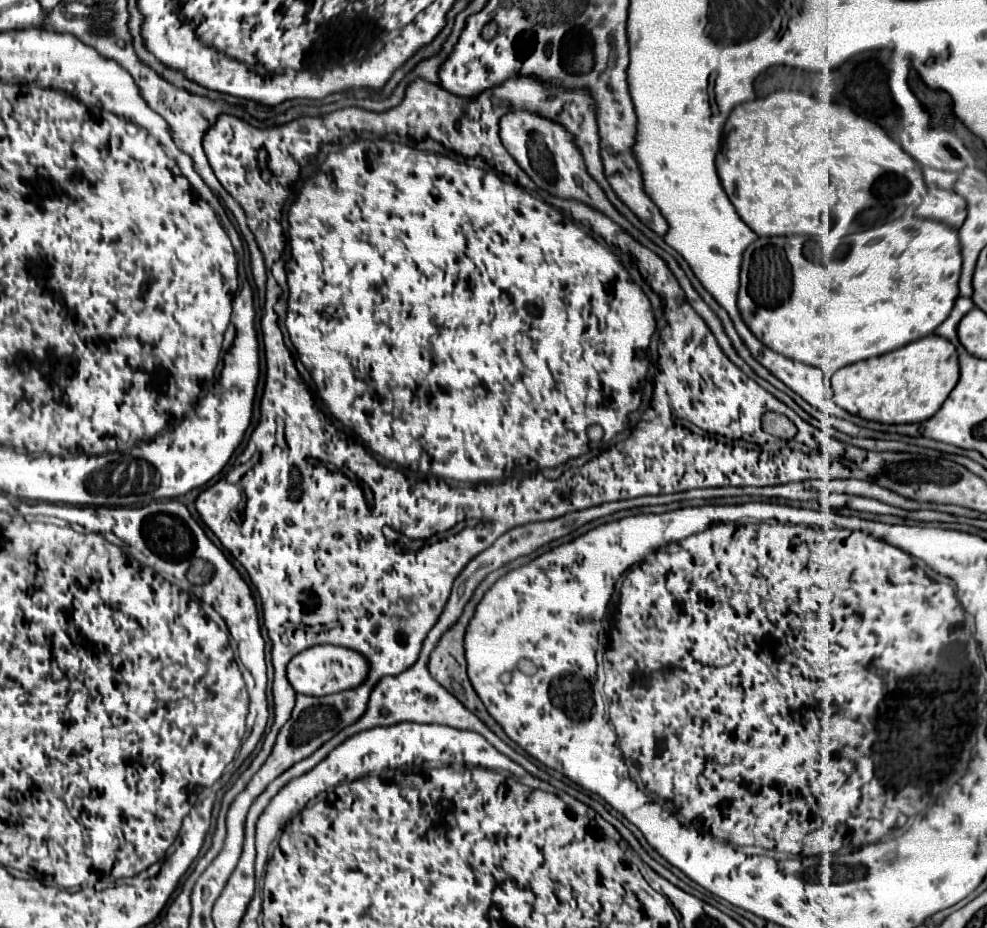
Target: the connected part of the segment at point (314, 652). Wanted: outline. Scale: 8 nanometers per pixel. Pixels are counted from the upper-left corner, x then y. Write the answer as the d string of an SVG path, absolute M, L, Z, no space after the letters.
M312 646L296 654L286 668L286 676L294 692L306 696L328 696L340 690L350 690L364 682L366 672L368 672L368 662L358 652L340 646Z

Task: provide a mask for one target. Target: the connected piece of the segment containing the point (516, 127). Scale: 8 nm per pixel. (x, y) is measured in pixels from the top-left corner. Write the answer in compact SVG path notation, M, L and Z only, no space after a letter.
M528 108L510 110L500 118L500 138L506 150L514 156L514 160L524 168L524 172L536 182L538 188L548 190L554 196L562 198L578 198L596 210L604 212L610 218L616 218L618 212L612 202L606 198L600 184L588 174L584 156L576 146L576 138L562 124L532 112Z

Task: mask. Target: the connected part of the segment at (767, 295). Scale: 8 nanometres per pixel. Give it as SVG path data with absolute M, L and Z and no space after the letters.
M904 216L900 220L888 222L884 226L872 228L872 230L864 230L864 232L856 232L856 234L848 234L842 238L842 244L838 246L838 250L834 252L832 258L826 258L822 254L822 250L816 246L816 240L810 236L772 236L772 238L758 238L756 242L752 242L746 252L744 252L744 262L742 262L742 274L740 274L740 292L738 292L738 308L740 314L744 318L744 322L748 324L748 328L752 330L752 334L766 344L768 348L772 348L774 352L810 364L810 366L818 366L822 368L824 376L832 376L836 370L872 358L872 356L880 356L886 352L892 352L896 348L902 348L918 338L924 338L928 334L932 334L950 314L956 298L958 298L958 278L960 278L960 268L962 268L962 260L960 260L960 242L956 236L958 230L948 228L946 224L940 224L936 220L924 220L924 218L916 218L916 216Z

